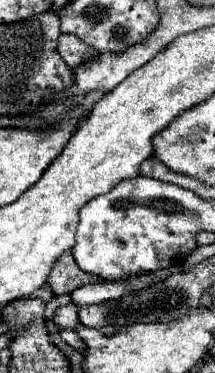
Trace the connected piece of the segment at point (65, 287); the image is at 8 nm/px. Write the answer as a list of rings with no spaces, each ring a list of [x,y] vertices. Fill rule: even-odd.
[[[65,253],[53,267],[47,285],[55,295],[71,295],[77,287],[85,283],[97,283],[97,281],[99,281],[97,277],[89,277],[87,273],[81,273],[77,269],[77,263],[73,261],[73,255]]]

